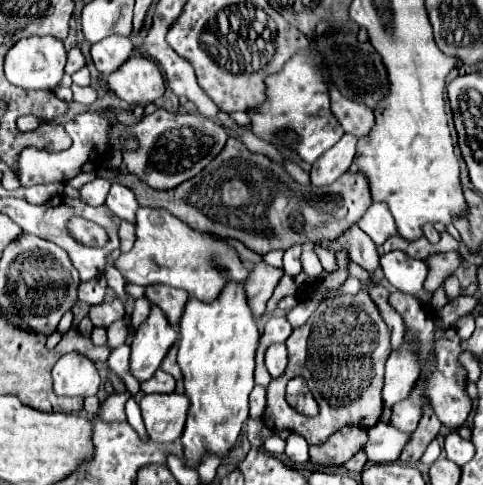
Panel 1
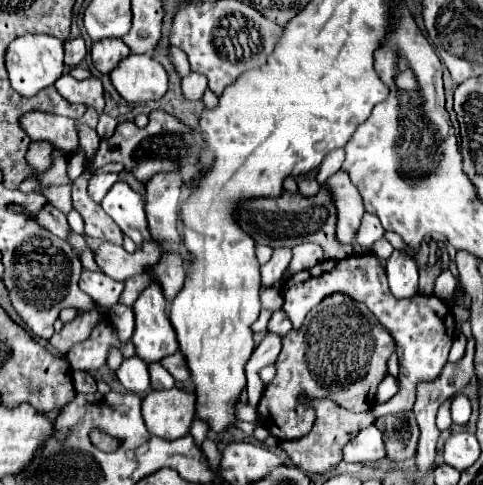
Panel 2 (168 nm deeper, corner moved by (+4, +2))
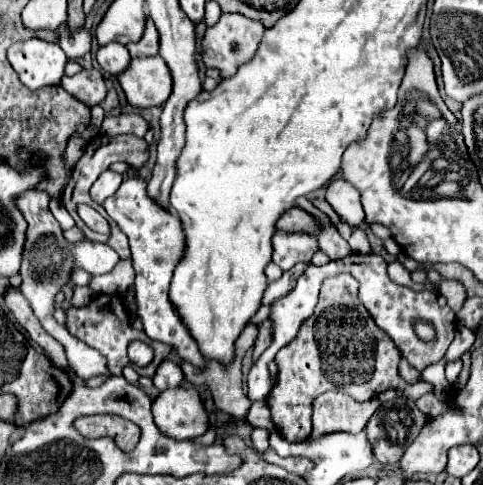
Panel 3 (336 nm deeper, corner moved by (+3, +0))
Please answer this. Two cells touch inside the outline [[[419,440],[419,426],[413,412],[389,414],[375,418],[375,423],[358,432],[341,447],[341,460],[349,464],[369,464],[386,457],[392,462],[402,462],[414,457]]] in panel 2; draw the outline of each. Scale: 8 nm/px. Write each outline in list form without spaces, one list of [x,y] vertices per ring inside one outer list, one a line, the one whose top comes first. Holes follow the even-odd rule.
[[[412,411],[375,418],[373,425],[382,432],[385,457],[390,461],[402,464],[415,456],[419,440],[419,426]]]
[[[373,424],[358,432],[341,447],[341,460],[349,464],[369,464],[386,455],[382,432]]]

